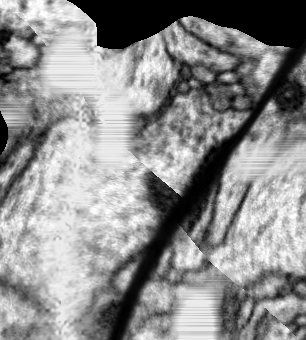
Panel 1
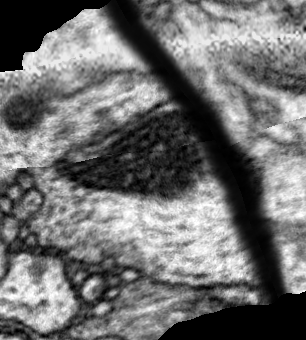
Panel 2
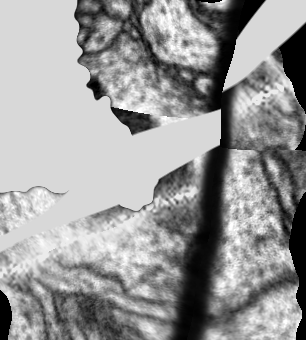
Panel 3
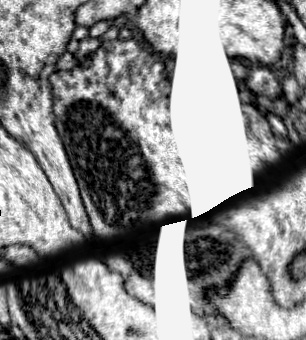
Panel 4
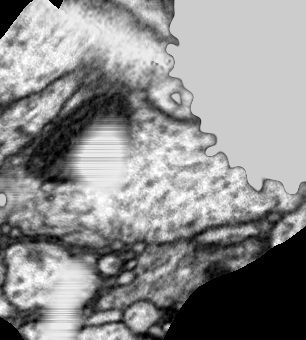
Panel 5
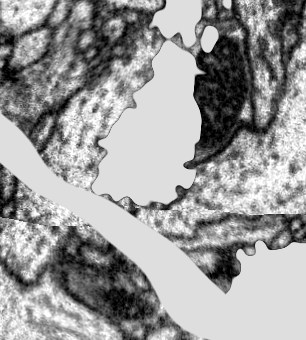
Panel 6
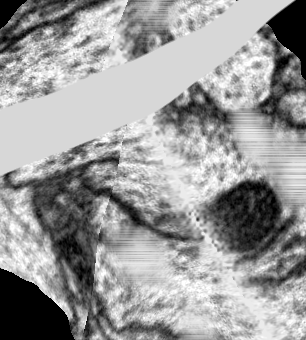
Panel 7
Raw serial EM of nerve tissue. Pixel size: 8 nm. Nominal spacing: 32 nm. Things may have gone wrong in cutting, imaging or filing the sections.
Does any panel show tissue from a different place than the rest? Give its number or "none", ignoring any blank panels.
none

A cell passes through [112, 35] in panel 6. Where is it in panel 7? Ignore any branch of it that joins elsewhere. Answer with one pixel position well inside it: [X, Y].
[154, 41]

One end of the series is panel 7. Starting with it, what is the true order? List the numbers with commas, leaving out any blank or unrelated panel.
7, 6, 3, 5, 2, 1, 4

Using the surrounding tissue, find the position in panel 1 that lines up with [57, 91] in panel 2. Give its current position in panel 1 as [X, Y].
[294, 119]

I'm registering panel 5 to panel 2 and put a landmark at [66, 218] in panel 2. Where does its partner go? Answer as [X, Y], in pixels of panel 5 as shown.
[42, 211]

